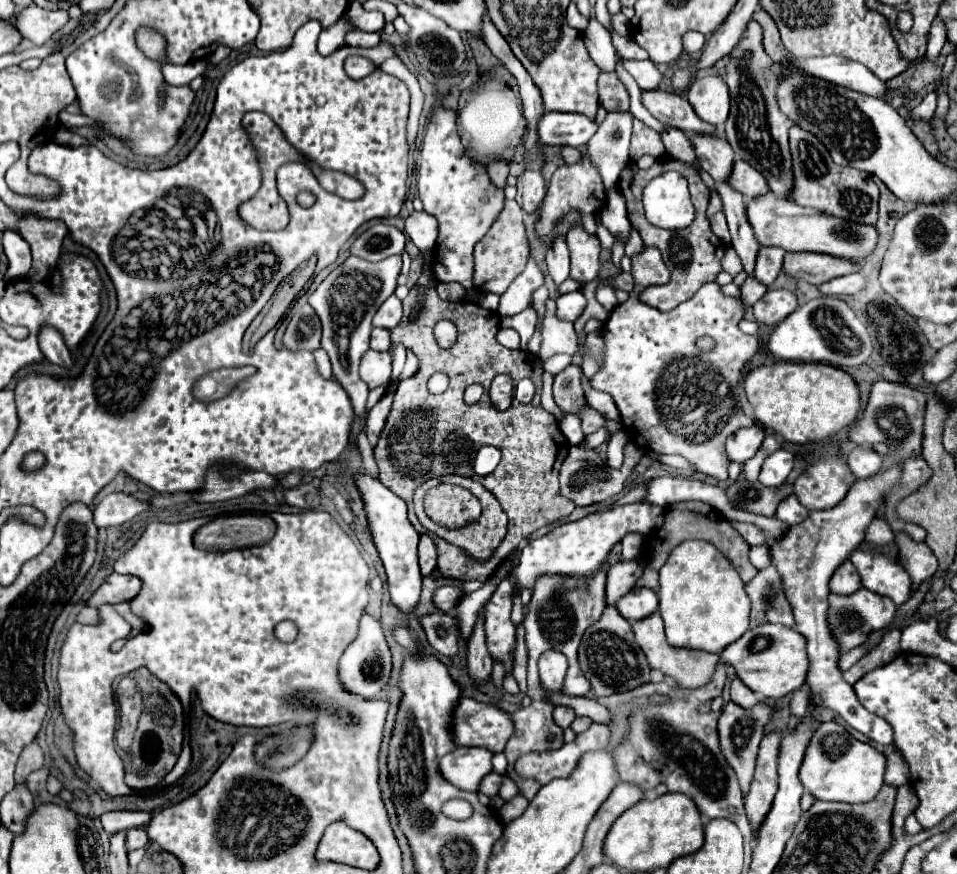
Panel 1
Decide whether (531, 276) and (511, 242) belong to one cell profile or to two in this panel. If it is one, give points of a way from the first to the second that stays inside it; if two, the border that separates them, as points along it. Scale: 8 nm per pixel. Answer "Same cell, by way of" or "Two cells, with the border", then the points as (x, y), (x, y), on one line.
Two cells, with the border (500, 296), (508, 290), (512, 281), (524, 271), (525, 264), (530, 255)

